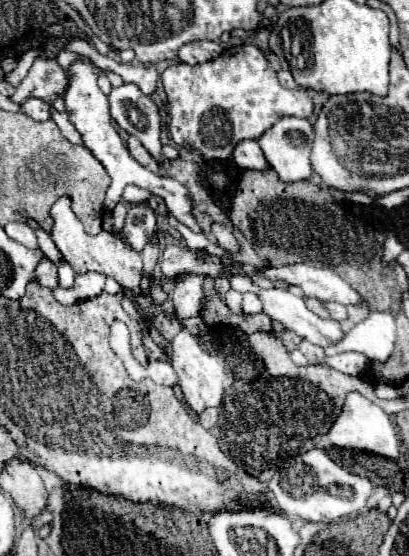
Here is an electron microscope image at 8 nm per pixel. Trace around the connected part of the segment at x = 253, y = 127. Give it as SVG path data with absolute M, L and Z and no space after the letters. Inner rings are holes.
M240 44L234 48L224 50L218 58L204 62L204 64L174 64L168 66L162 74L162 82L164 82L164 90L168 96L168 104L166 110L170 114L170 136L172 140L182 146L188 144L194 150L198 150L204 158L212 158L212 160L226 160L230 158L234 146L244 140L244 138L260 138L268 128L272 128L282 116L298 116L298 118L310 118L314 104L310 94L304 88L298 90L288 90L284 86L280 86L278 76L274 70L268 68L268 62L264 58L264 54L260 52L260 48L256 48L254 44Z

